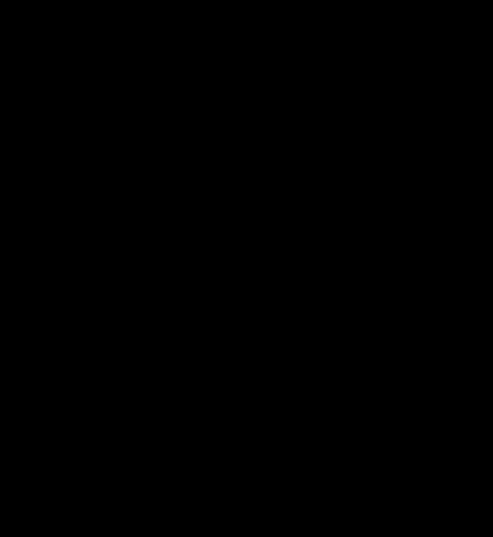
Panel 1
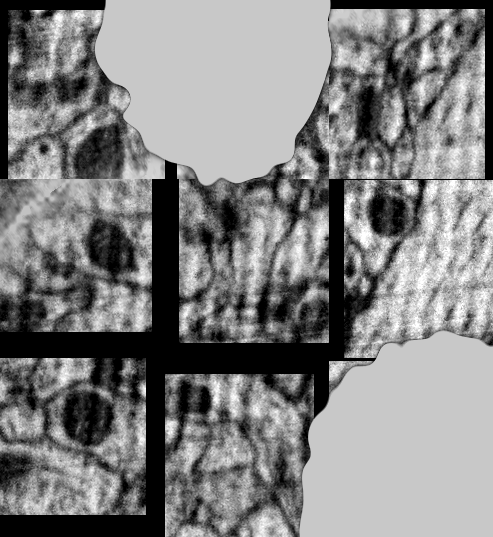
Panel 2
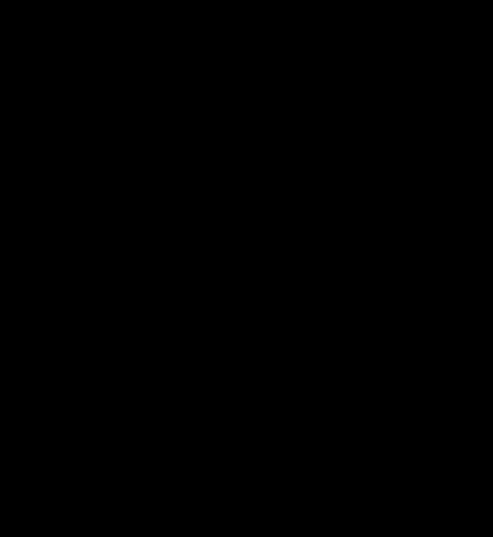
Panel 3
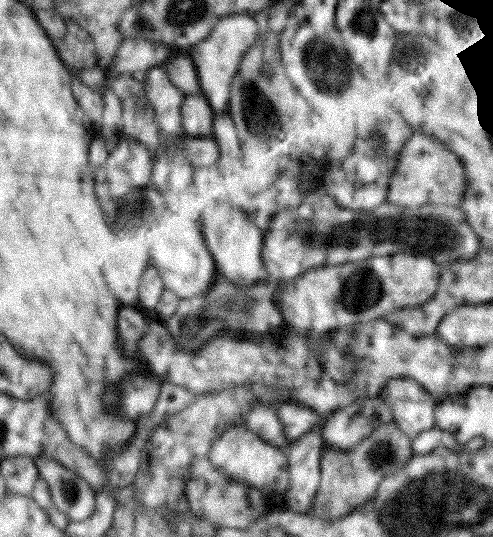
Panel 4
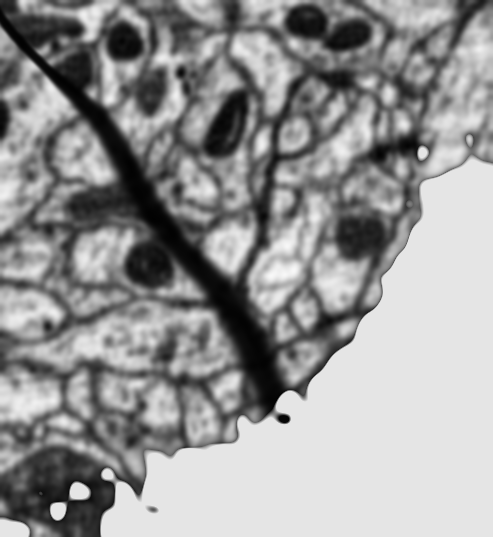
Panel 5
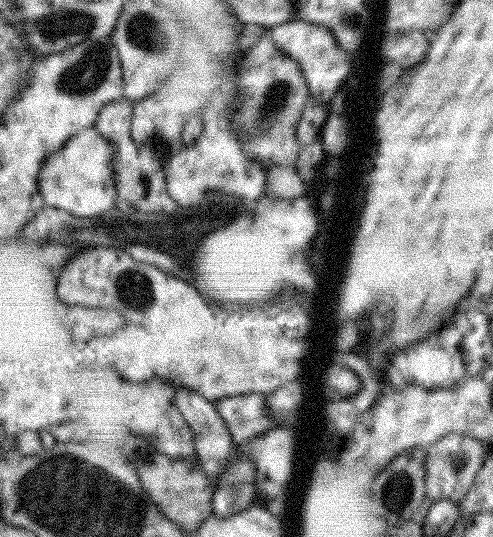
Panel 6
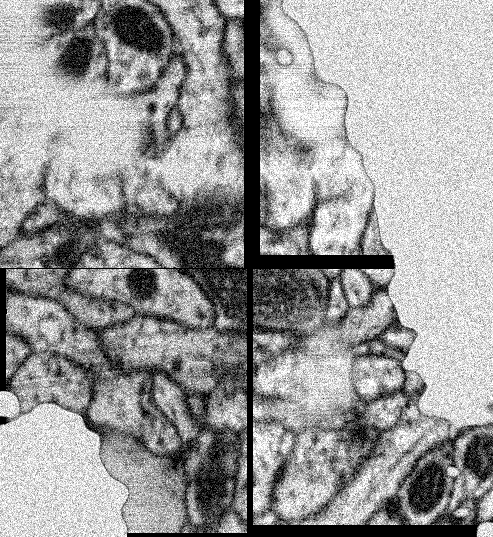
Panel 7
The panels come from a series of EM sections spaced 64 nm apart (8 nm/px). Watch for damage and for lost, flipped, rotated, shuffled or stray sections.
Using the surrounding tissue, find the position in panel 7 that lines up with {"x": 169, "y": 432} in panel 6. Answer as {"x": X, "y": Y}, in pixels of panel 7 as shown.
{"x": 153, "y": 428}

